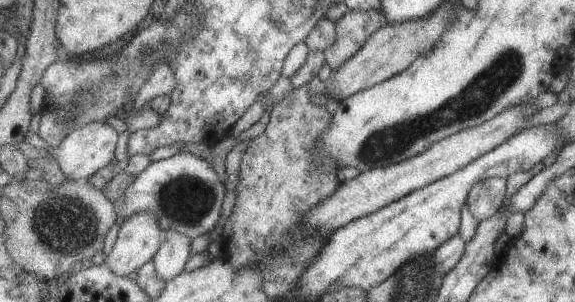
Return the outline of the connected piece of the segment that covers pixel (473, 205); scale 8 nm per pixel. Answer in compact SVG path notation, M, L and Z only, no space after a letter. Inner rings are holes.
M494 177L477 182L466 197L468 212L477 221L487 219L501 209L505 195L506 178Z

